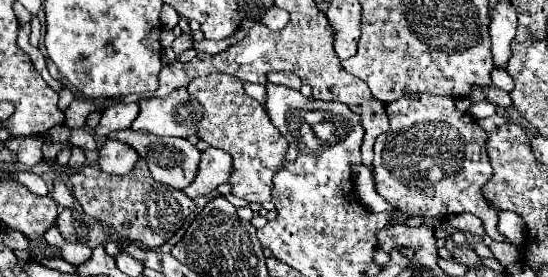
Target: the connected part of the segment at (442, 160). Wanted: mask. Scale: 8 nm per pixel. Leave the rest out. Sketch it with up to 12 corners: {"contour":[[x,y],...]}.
{"contour":[[405,95],[375,141],[375,189],[419,217],[473,213],[487,133],[449,97]]}

